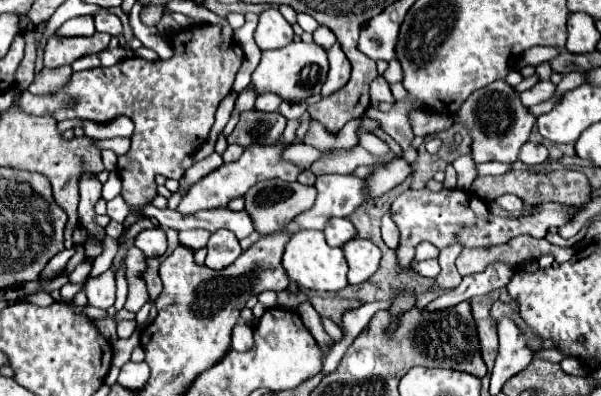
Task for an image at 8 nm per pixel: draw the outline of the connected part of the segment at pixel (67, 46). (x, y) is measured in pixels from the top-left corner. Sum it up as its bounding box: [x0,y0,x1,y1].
[43,34,111,68]

